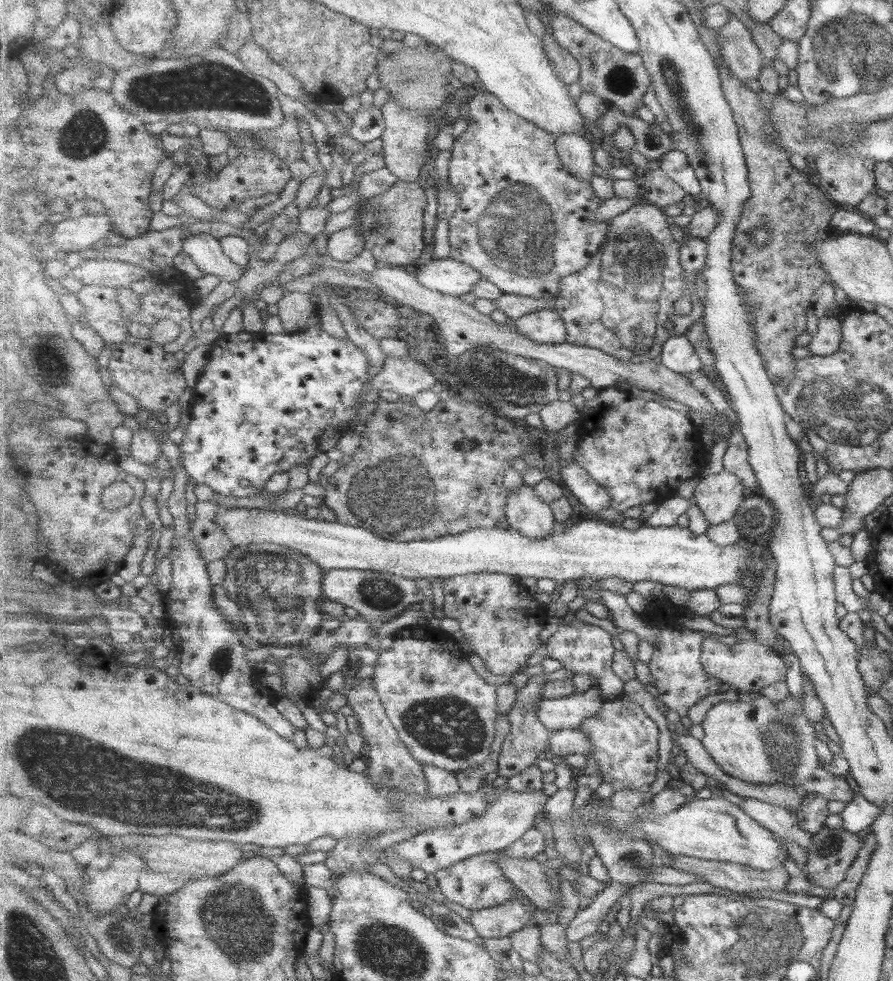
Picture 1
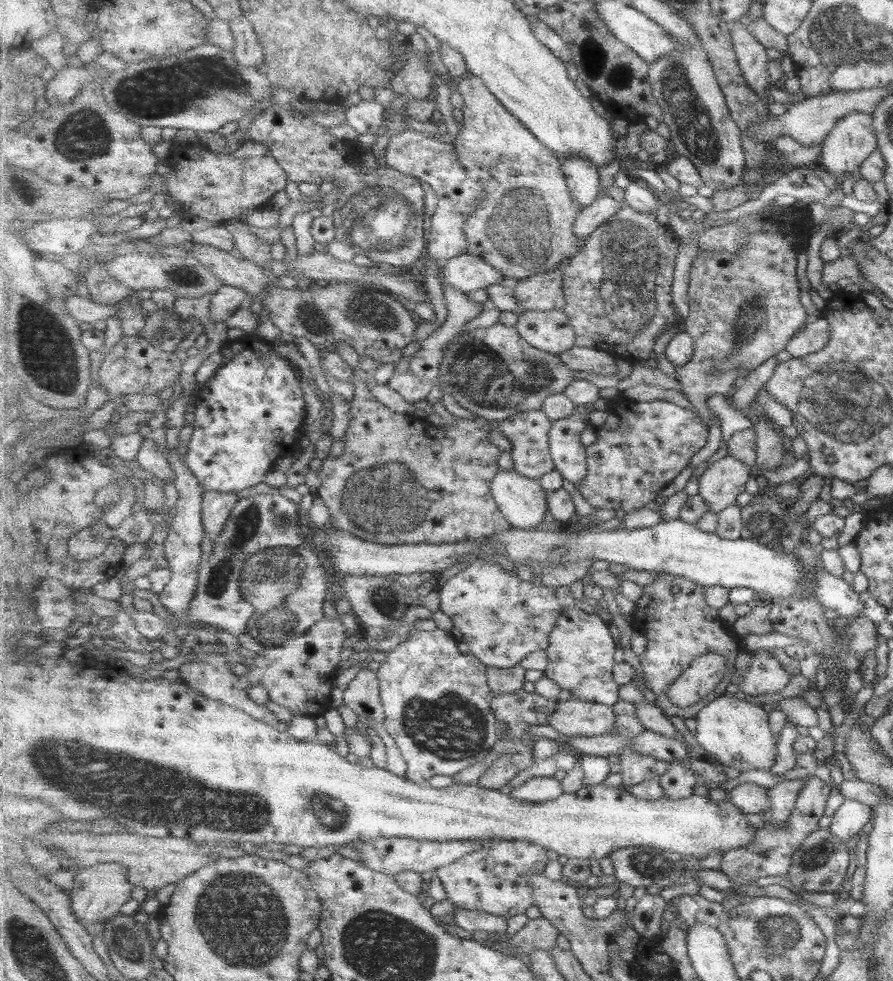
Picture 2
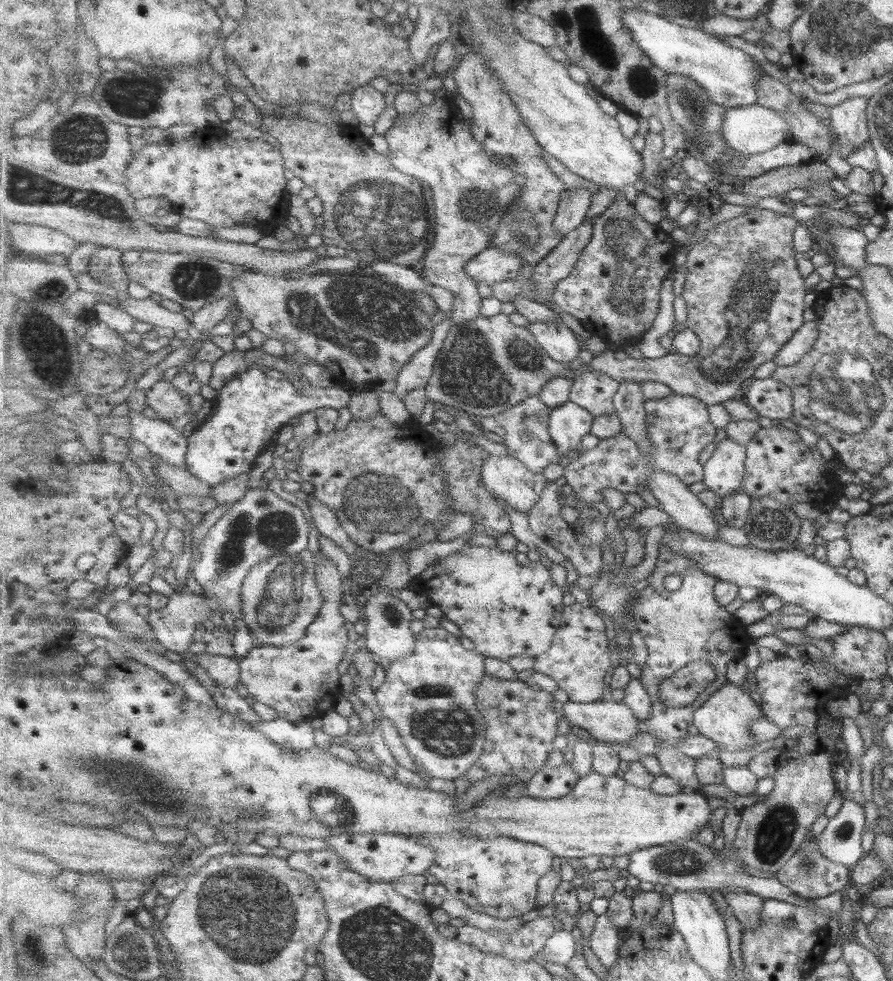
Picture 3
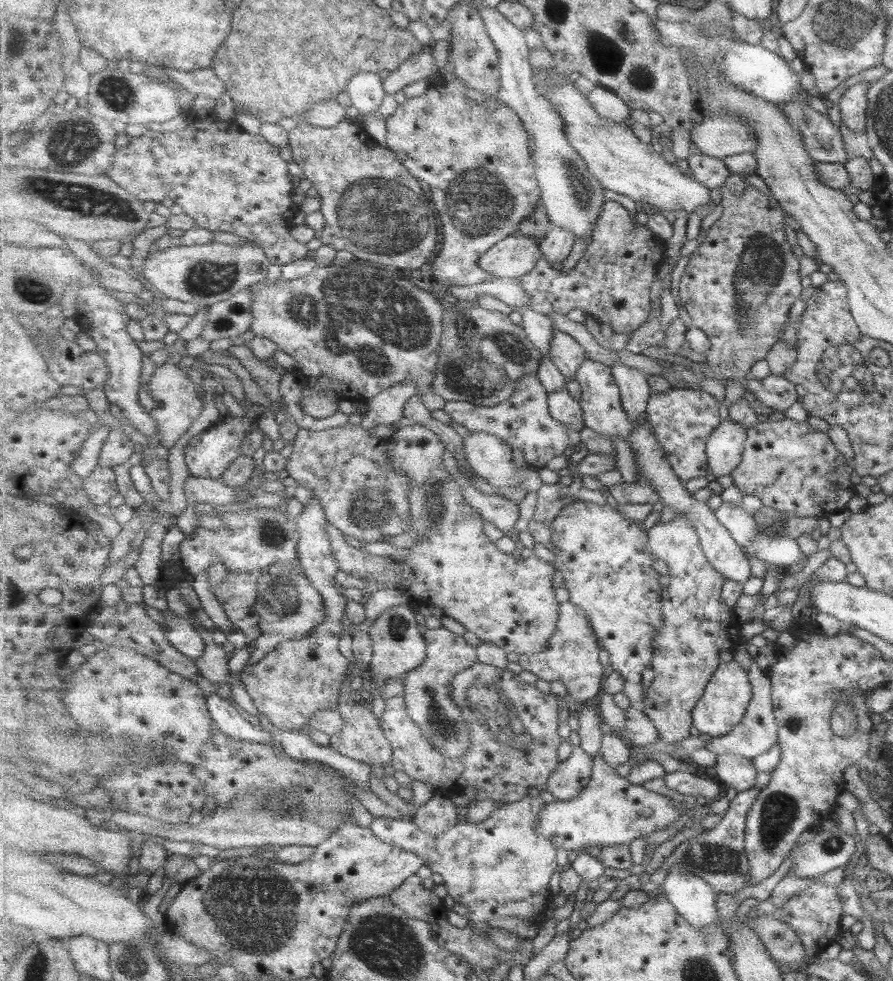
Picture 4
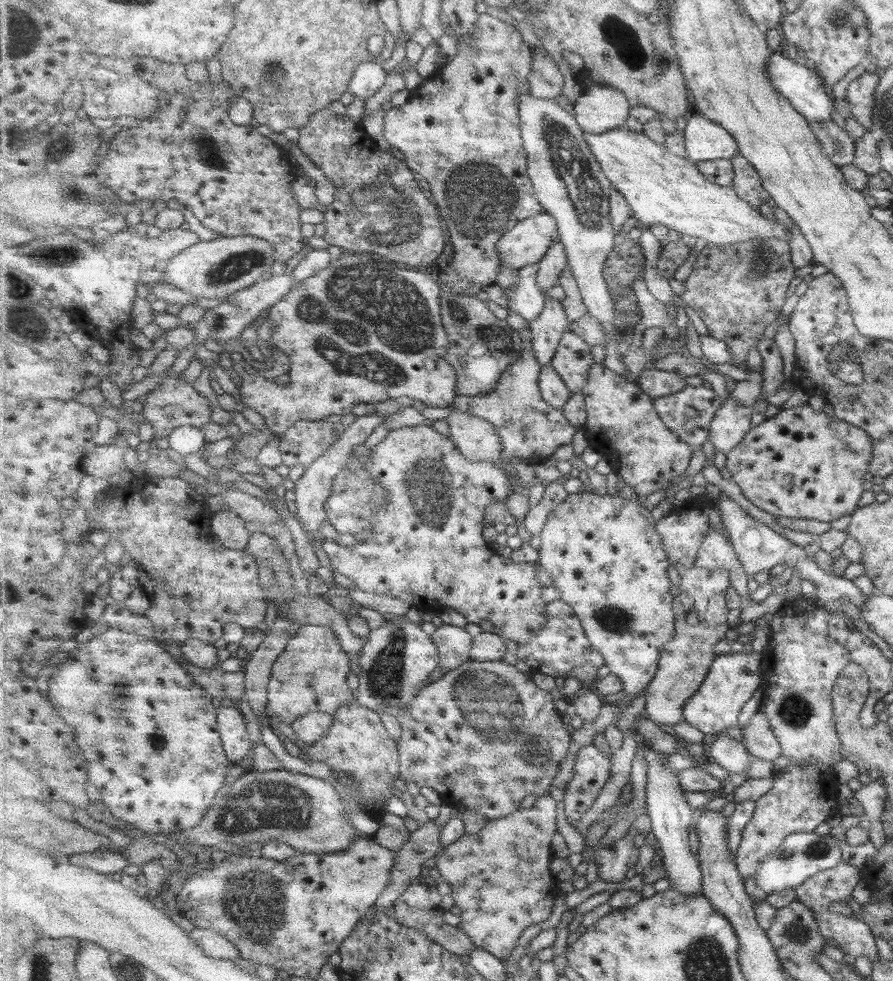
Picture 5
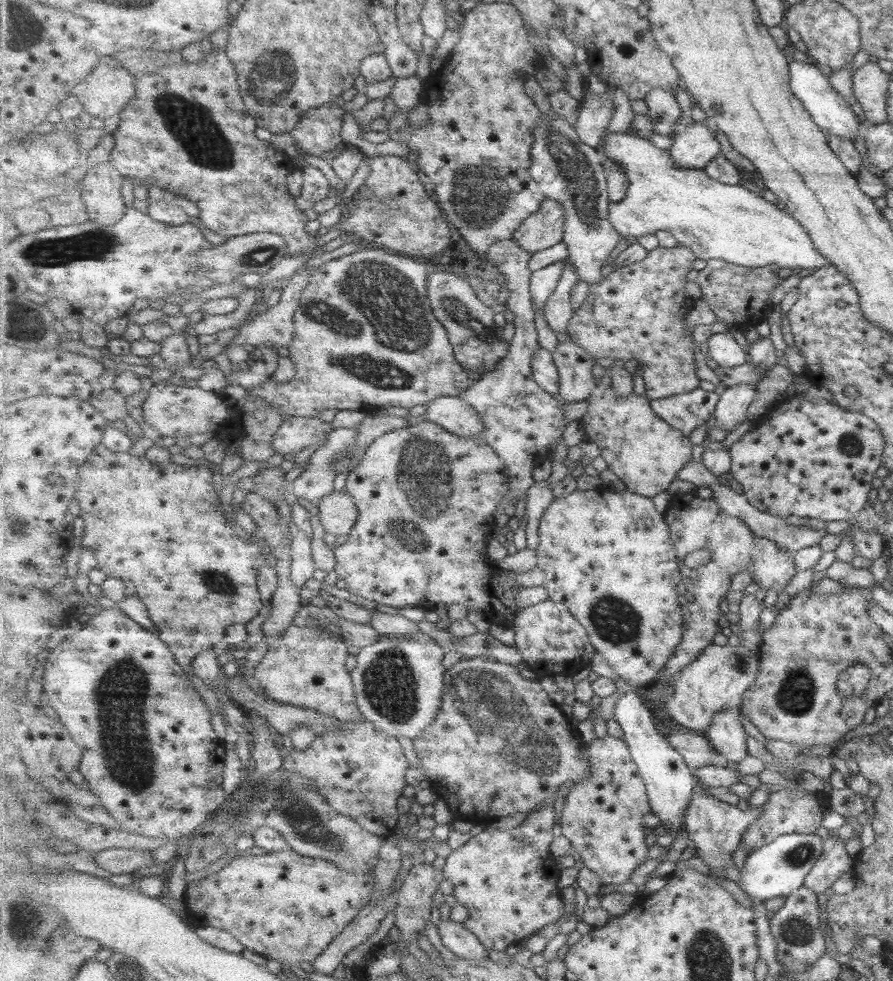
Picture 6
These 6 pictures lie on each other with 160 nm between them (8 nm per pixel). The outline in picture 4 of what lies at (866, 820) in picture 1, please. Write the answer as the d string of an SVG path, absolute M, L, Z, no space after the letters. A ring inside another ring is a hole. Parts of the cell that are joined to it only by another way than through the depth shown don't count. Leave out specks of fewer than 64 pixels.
M838 826L816 831L811 841L792 848L789 870L799 878L813 878L835 868L844 868L855 852L855 841Z

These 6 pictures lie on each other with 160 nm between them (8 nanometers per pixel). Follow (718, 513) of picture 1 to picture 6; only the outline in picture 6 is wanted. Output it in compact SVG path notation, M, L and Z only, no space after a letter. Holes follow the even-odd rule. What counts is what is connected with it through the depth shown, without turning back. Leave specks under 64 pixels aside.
M745 382L733 387L726 386L725 389L713 416L716 418L716 424L729 433L742 422L743 418L746 418L749 407L759 396L759 389L757 389L756 383L747 384Z

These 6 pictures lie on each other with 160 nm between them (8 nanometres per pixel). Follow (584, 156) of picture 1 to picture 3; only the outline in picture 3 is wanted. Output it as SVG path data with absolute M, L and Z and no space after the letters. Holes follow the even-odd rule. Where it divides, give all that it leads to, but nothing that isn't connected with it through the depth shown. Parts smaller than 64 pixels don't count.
M583 186L569 188L570 193L560 200L555 226L564 236L585 222L591 206L592 193Z

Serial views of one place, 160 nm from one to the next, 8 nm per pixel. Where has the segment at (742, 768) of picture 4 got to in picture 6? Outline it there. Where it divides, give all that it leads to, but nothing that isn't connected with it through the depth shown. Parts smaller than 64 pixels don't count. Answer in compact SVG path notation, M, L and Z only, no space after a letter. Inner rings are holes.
M726 708L714 716L712 726L705 732L715 751L727 761L739 763L747 756L750 739L741 722L741 708Z

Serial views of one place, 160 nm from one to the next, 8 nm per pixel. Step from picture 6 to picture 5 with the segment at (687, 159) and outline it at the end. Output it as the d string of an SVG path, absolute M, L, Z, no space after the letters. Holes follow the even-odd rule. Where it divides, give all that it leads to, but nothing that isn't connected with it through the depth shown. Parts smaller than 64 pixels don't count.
M701 114L688 117L684 138L687 158L695 164L706 160L732 160L738 153L733 135L718 122Z

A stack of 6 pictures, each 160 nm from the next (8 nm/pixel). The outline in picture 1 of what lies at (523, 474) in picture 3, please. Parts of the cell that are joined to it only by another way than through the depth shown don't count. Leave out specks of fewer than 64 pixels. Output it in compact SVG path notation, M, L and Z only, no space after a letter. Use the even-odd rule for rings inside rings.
M527 484L520 486L514 493L508 493L506 513L508 514L510 528L516 528L531 539L545 539L553 533L556 518L552 506L536 493L534 487Z

